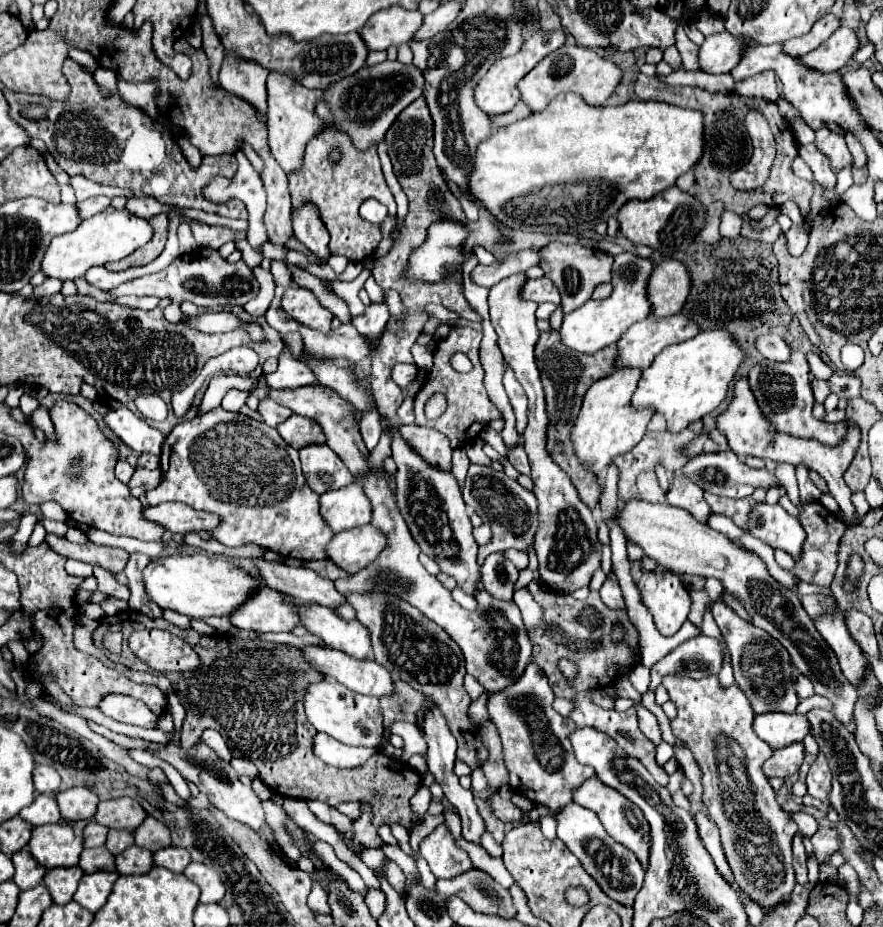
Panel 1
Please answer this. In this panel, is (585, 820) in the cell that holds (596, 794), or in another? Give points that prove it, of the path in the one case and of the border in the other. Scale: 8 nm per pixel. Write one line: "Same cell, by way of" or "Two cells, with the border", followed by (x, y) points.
Two cells, with the border (572, 802), (594, 811), (605, 831), (617, 843), (621, 843), (622, 846), (633, 851), (641, 865), (646, 868)

